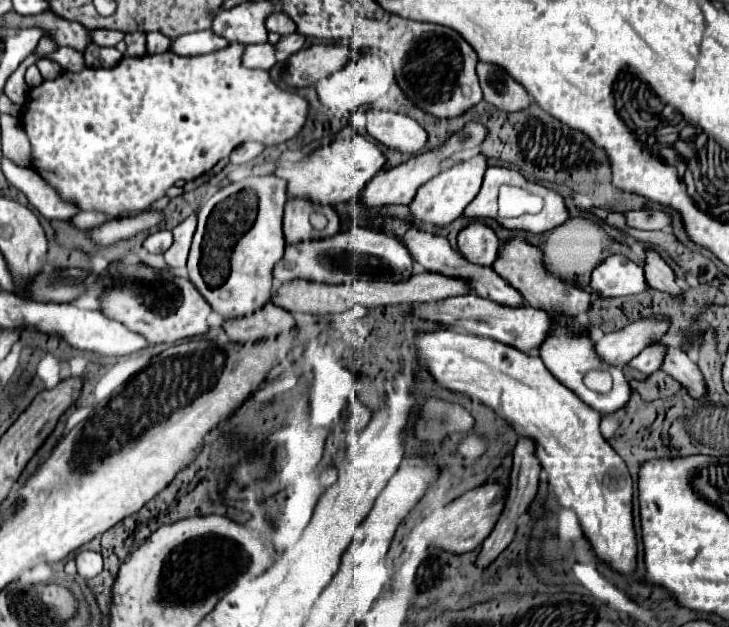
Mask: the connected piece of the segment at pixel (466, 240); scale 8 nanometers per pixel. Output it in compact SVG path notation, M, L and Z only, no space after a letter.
M472 223L458 235L458 251L468 263L480 265L480 267L492 267L498 259L498 237L496 233L482 225Z

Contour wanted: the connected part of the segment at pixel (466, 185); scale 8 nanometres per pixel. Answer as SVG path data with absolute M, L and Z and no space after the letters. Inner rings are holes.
M478 153L476 157L472 157L464 163L458 163L452 169L442 171L436 177L432 177L430 181L426 181L418 189L412 203L408 205L410 213L414 217L414 223L428 223L428 225L434 225L434 227L450 225L454 219L458 219L462 215L466 205L478 195L484 171L486 171L486 157L482 153Z

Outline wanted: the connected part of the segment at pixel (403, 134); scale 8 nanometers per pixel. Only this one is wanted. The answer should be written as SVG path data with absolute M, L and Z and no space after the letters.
M368 111L368 133L388 149L402 153L406 159L426 149L426 131L408 115L390 111Z

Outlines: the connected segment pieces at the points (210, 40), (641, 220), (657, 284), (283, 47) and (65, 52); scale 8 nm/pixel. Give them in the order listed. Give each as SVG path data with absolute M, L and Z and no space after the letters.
M198 31L198 33L186 33L172 41L172 51L178 55L206 55L218 49L224 49L228 41L224 37L214 35L212 31Z
M660 209L628 211L624 217L628 227L634 227L634 229L664 229L666 225L670 225L670 217Z
M646 251L644 271L646 271L646 283L652 289L658 289L676 299L682 299L684 291L676 285L676 275L674 275L672 267L656 251Z
M290 33L290 35L282 35L280 41L274 45L276 51L282 51L282 55L294 55L296 51L302 49L304 45L304 37L300 37L298 33Z
M58 47L56 51L52 51L52 53L44 55L44 57L60 63L64 71L76 71L76 69L82 69L84 67L82 53L76 51L76 49L70 49L70 47Z

